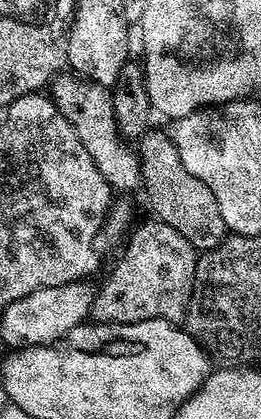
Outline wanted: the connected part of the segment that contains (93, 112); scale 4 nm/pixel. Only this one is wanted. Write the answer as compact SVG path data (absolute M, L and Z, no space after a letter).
M76 75L65 76L58 76L51 85L51 96L57 104L57 110L75 127L79 143L83 143L95 167L99 167L110 190L117 192L118 189L121 195L129 195L125 193L132 189L140 190L141 159L138 150L128 140L124 140L117 129L115 111L112 109L112 92L106 86L94 85Z

